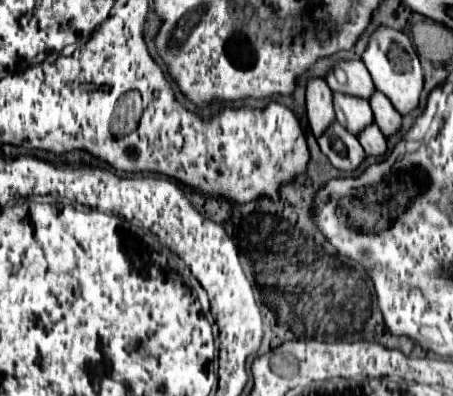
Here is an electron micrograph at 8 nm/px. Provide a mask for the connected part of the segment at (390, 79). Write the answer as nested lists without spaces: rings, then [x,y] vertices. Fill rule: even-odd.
[[[379,27],[369,39],[369,45],[363,53],[363,63],[369,69],[377,91],[385,93],[401,115],[407,115],[419,107],[419,99],[421,99],[421,91],[423,91],[423,69],[421,69],[417,53],[405,33],[387,29],[387,27]]]

